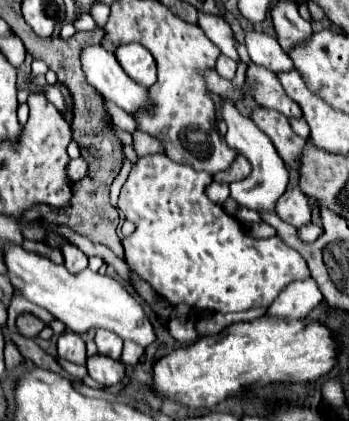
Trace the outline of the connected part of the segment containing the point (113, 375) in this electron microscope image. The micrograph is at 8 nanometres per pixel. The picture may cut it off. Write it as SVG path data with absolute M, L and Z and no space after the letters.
M92 355L88 357L86 361L86 367L88 367L88 375L102 383L102 385L116 385L122 381L124 373L126 373L126 367L122 361L114 361L114 359L108 359L104 355Z

